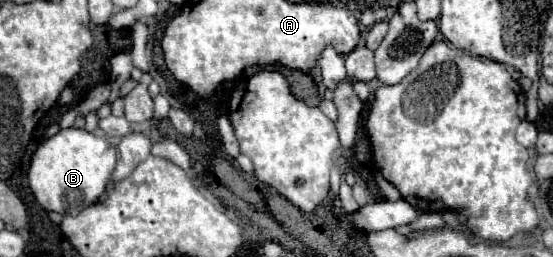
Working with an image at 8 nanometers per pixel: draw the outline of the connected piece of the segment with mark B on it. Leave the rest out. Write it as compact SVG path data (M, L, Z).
M67 128L45 140L33 154L27 176L29 188L47 212L77 216L83 208L93 204L103 194L115 164L117 150L105 138L81 128Z

